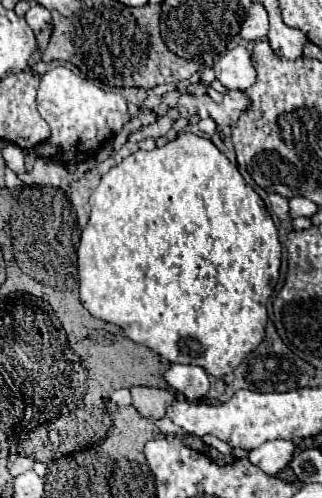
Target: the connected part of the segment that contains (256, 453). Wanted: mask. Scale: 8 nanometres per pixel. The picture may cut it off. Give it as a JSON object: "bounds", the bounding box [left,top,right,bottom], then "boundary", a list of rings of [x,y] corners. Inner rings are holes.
{"bounds":[249,439,295,477],"boundary":[[[285,439],[267,441],[261,447],[249,451],[249,461],[273,477],[287,465],[287,461],[293,455],[293,449],[295,449],[295,445]]]}

